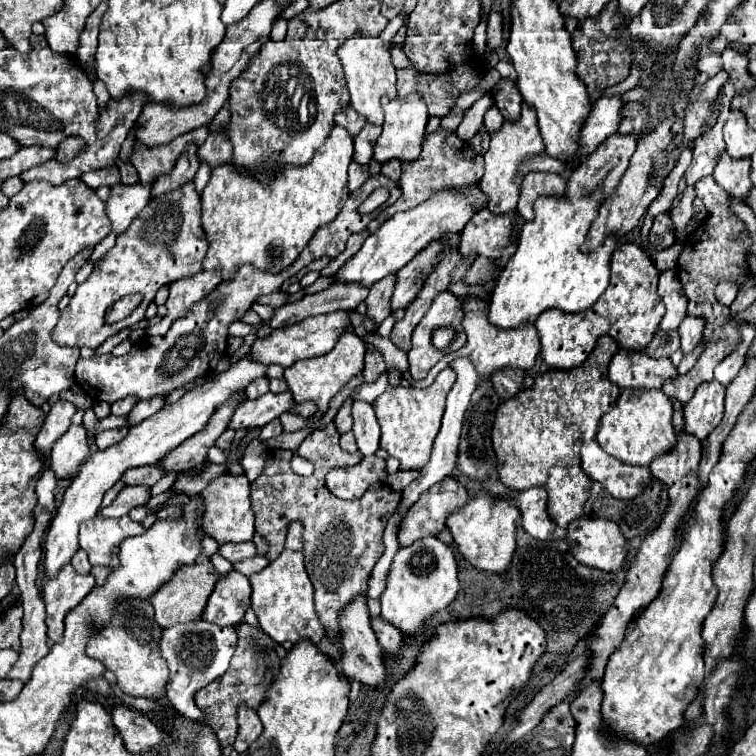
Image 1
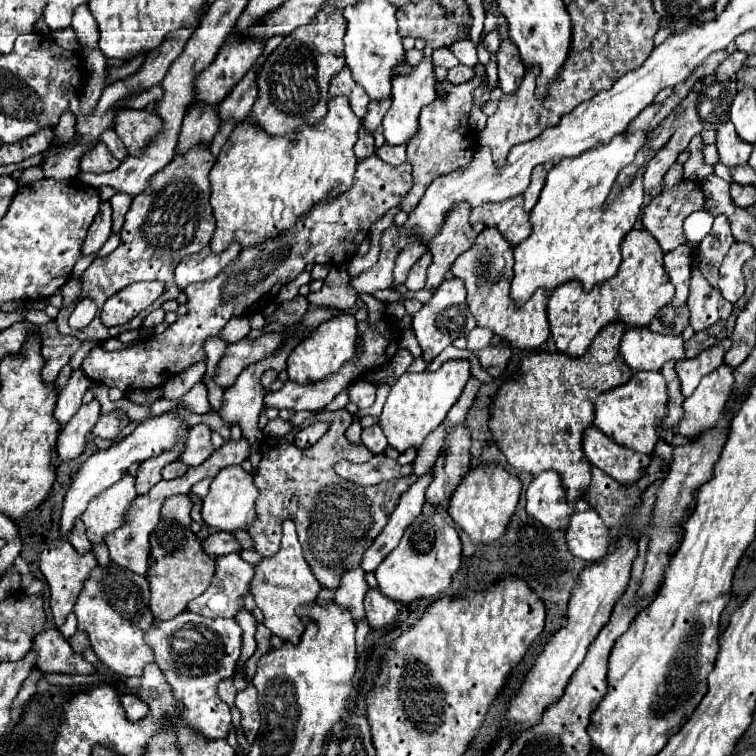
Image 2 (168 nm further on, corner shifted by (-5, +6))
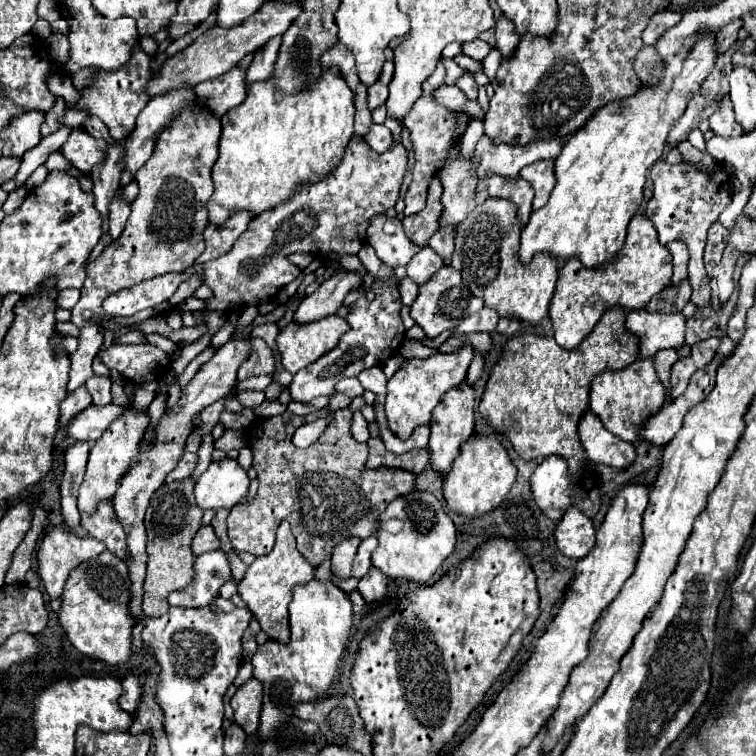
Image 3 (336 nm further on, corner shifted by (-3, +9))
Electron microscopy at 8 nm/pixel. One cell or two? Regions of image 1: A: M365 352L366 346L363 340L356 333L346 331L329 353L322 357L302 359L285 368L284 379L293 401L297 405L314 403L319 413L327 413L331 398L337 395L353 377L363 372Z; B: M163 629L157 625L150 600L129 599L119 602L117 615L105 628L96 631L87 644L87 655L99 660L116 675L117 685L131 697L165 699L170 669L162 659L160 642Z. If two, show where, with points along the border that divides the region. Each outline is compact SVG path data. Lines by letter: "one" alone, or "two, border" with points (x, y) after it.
A: one
B: one

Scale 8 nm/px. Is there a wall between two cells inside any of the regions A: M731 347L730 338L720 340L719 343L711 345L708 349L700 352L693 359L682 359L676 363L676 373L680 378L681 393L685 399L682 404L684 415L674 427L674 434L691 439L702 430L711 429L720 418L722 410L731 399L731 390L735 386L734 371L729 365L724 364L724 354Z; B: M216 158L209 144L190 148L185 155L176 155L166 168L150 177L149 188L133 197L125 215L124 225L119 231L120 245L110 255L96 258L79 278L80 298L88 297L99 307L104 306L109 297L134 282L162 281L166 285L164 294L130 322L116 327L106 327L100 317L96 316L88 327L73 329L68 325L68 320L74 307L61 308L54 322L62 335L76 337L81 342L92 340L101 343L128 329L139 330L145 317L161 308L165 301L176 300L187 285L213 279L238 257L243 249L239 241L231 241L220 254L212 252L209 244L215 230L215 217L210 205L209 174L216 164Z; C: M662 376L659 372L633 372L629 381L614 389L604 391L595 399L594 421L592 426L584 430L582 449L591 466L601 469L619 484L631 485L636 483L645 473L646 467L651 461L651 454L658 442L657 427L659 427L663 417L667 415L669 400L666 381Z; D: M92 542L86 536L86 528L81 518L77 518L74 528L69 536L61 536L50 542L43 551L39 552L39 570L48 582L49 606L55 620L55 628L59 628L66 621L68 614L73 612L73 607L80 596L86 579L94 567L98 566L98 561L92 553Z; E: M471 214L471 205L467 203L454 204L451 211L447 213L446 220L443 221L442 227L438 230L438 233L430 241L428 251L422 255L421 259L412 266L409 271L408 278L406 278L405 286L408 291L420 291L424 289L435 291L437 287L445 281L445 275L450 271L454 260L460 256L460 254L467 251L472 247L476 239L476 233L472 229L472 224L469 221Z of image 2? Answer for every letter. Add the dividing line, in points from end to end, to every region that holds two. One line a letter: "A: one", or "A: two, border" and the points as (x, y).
A: two, border (723, 362), (718, 368), (708, 372), (685, 398)
B: two, border (208, 244), (197, 252), (187, 255), (175, 267), (174, 280), (183, 289)
C: two, border (592, 424), (597, 426), (615, 442), (650, 455)
D: two, border (66, 537), (66, 540), (78, 552), (85, 553), (90, 550)
E: two, border (429, 250), (432, 259), (426, 270), (425, 286)

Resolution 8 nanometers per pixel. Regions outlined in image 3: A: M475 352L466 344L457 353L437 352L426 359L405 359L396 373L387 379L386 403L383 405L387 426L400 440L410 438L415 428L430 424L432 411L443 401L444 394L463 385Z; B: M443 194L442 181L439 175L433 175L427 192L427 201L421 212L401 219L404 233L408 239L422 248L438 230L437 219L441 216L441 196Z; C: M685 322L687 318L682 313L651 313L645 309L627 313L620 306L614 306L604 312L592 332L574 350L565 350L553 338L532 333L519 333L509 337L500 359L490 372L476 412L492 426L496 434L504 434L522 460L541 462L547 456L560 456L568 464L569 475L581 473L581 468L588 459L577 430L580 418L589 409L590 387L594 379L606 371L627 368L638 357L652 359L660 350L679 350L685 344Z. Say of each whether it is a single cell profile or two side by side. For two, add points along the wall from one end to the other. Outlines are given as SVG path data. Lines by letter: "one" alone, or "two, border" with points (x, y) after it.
A: one
B: one
C: two, border (627, 313), (624, 323), (625, 328), (637, 341), (637, 354), (639, 356)

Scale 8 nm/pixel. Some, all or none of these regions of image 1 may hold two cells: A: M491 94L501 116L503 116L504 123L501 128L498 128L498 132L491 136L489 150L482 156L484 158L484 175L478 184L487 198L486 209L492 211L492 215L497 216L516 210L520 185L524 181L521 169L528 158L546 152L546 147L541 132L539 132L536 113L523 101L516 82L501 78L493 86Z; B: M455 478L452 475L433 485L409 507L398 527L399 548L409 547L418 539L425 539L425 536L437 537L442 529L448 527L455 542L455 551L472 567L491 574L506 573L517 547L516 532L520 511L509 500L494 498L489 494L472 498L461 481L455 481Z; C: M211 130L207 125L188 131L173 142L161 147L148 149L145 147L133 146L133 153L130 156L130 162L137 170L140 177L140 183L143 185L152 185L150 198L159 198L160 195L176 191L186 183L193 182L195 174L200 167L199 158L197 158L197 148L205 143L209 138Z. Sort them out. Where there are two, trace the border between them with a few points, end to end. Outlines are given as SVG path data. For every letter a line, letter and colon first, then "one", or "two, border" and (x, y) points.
A: two, border (523, 101), (520, 116), (515, 121), (504, 121)
B: two, border (471, 497), (446, 519), (446, 526)
C: two, border (198, 147), (194, 143), (188, 145), (180, 153), (172, 168), (151, 184)

